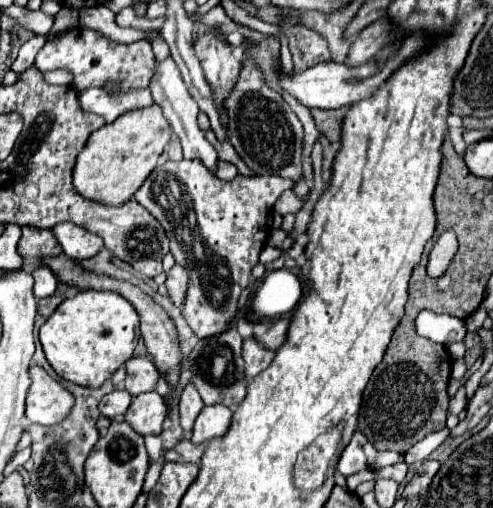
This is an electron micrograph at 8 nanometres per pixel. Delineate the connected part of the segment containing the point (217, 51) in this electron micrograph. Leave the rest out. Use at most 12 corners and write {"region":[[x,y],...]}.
{"region":[[211,32],[195,42],[195,54],[211,86],[221,122],[223,102],[239,80],[241,62]]}

